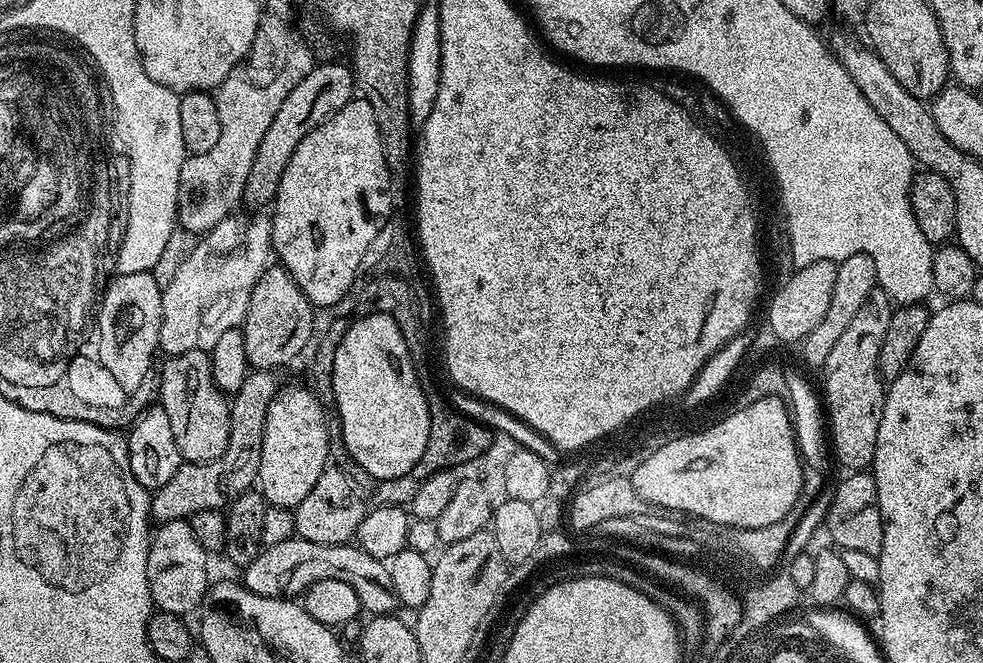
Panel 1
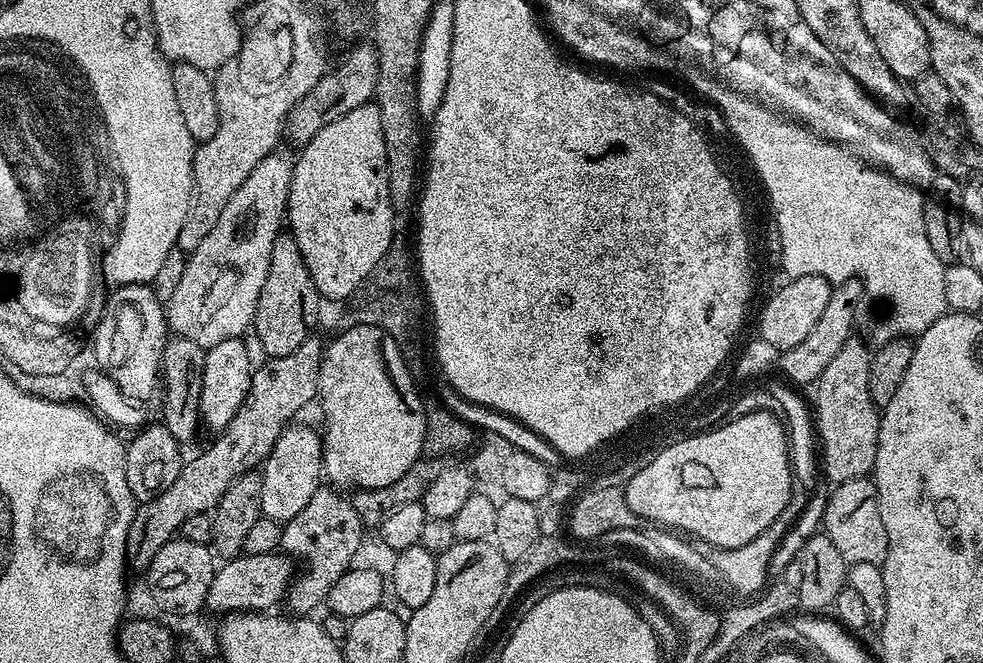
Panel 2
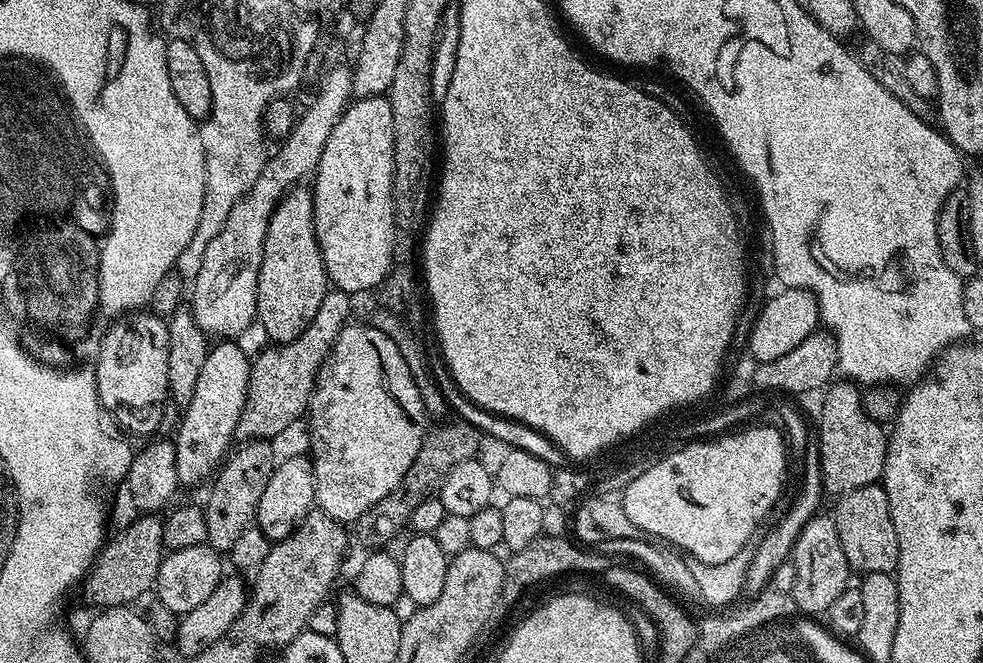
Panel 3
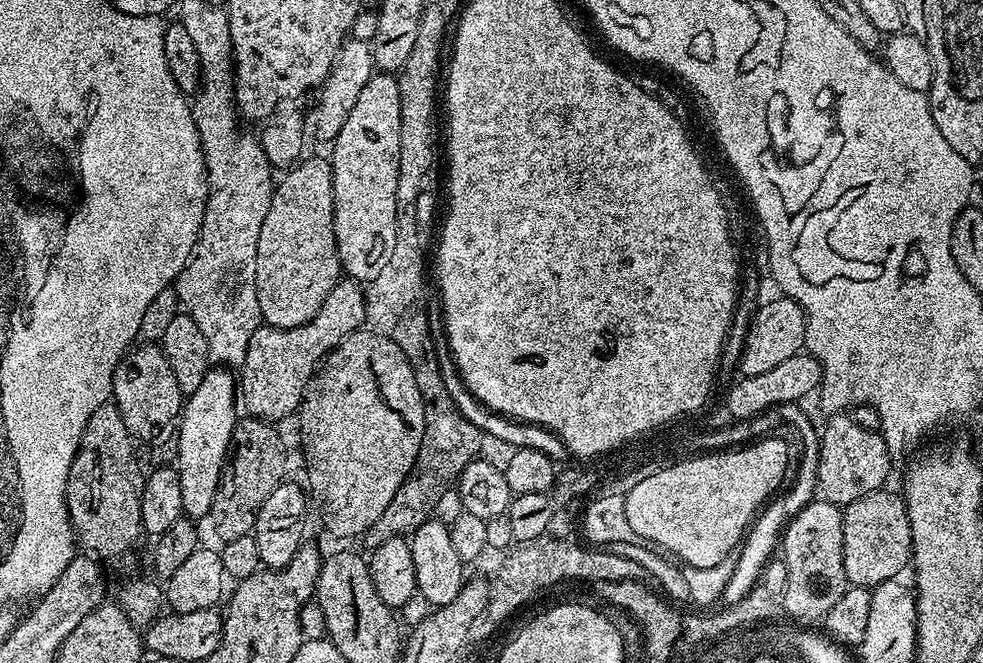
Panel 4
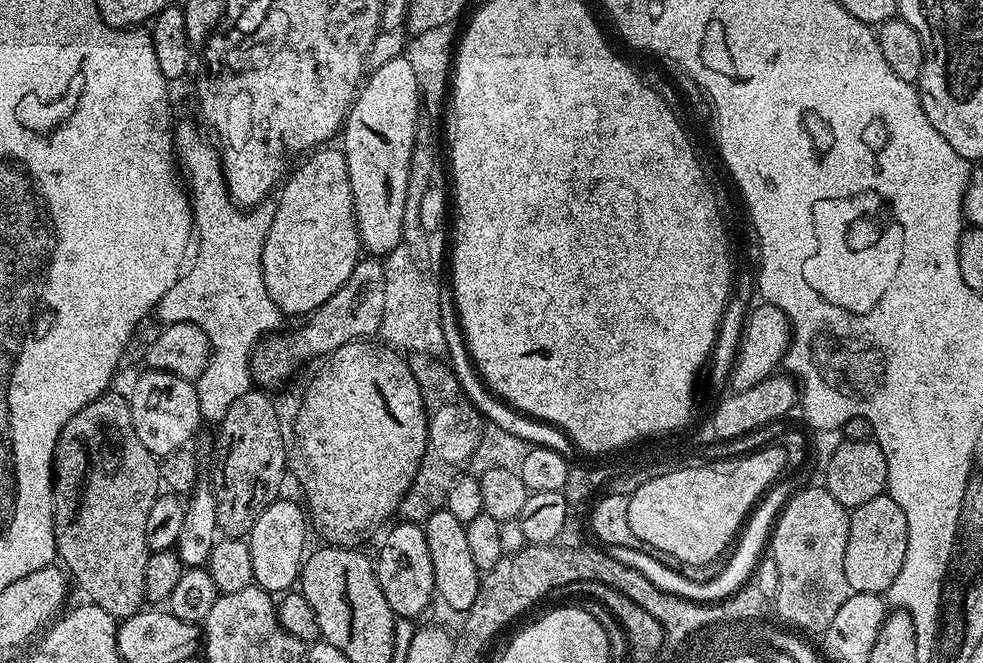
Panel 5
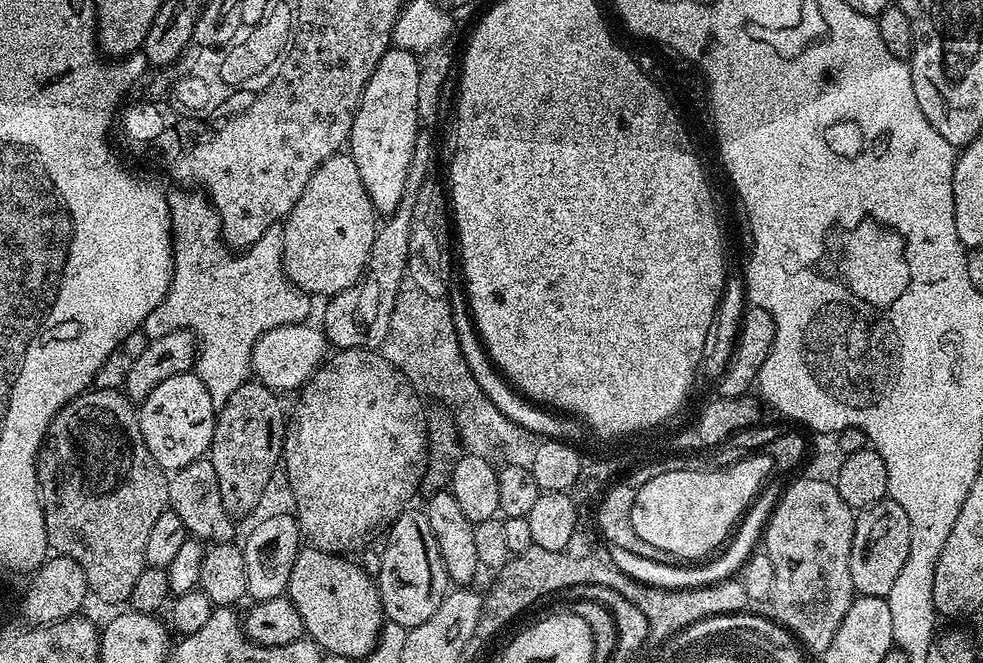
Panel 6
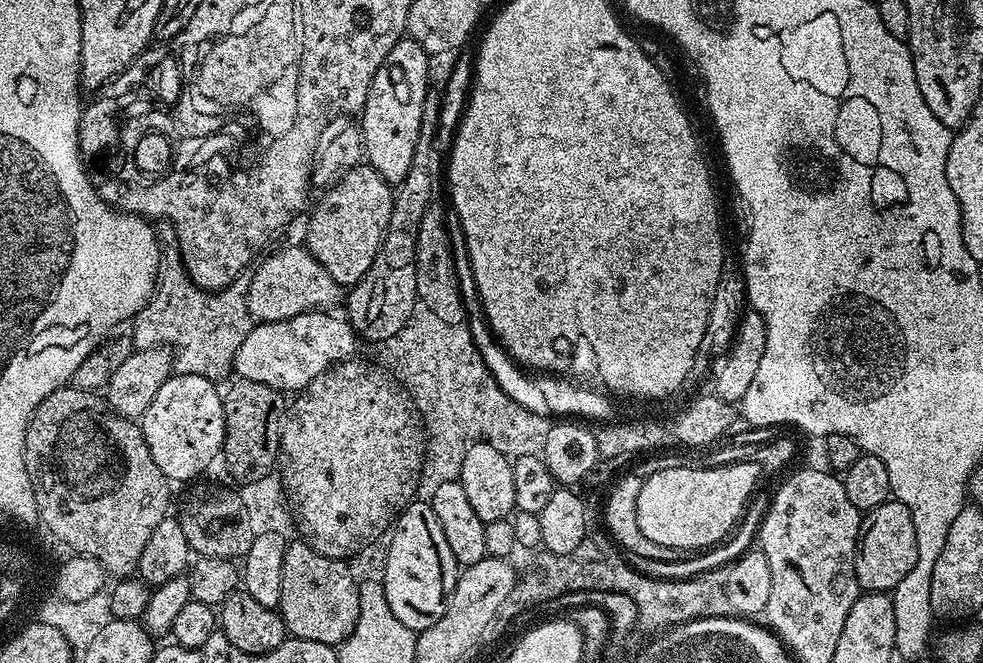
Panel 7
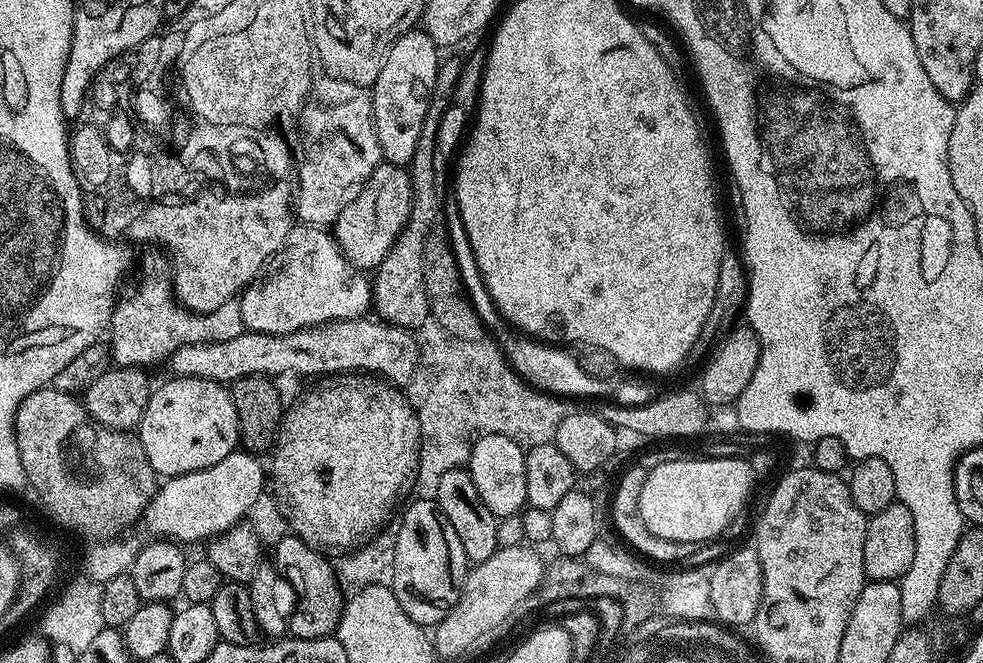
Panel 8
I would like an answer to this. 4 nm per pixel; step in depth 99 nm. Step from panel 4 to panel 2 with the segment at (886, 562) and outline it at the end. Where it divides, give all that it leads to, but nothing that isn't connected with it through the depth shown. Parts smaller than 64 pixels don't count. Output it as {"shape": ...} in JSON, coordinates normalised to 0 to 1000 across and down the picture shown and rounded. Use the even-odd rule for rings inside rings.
{"shape":[[[890,722],[862,724],[849,732],[842,744],[836,802],[848,817],[852,836],[857,836],[863,852],[875,848],[898,852],[903,834],[903,813],[901,793],[897,793],[897,769],[893,769]]]}

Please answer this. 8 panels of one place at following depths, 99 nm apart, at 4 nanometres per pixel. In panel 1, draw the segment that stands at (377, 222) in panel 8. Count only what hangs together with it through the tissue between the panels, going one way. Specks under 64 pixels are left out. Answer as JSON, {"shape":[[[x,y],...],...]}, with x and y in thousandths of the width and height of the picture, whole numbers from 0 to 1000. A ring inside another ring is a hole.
{"shape":[[[284,401],[273,403],[267,413],[267,419],[262,419],[258,431],[258,443],[254,443],[254,462],[250,468],[250,480],[246,490],[253,551],[260,558],[285,558],[288,549],[295,548],[312,522],[313,511],[315,511],[314,519],[318,511],[317,475],[319,475],[317,459],[303,431],[303,425],[299,425],[295,412]]]}

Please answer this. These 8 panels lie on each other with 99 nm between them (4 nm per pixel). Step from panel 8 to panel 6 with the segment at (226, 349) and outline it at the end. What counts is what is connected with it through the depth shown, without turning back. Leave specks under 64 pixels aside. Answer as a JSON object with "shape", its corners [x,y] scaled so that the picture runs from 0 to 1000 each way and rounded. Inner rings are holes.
{"shape":[[[317,486],[292,489],[279,498],[271,498],[256,529],[256,560],[259,572],[282,593],[290,594],[298,585],[304,588],[313,578],[317,563],[332,541],[332,508],[325,493]]]}

